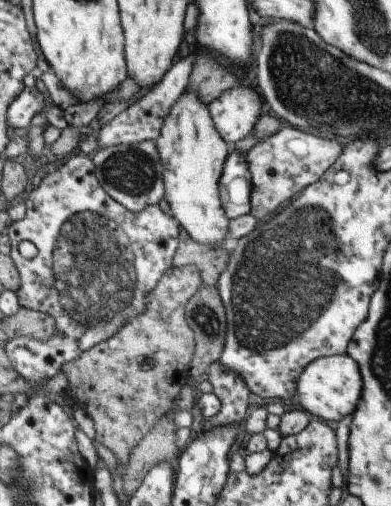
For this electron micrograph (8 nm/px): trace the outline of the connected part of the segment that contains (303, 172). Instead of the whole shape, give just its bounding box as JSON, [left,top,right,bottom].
[245,126,343,221]

